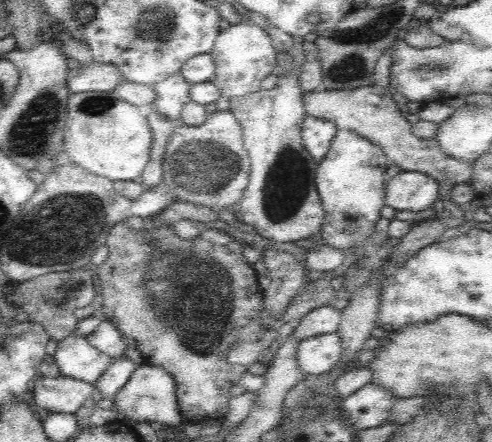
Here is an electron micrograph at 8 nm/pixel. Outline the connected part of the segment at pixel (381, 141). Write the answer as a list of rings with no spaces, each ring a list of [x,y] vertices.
[[[370,84],[354,90],[322,90],[316,88],[312,92],[302,92],[304,110],[308,116],[328,120],[337,130],[352,130],[374,145],[381,146],[389,160],[397,164],[402,171],[422,172],[439,184],[464,184],[472,178],[472,161],[454,159],[442,151],[436,139],[422,139],[415,136],[411,124],[402,116],[396,102],[388,93],[388,88]]]

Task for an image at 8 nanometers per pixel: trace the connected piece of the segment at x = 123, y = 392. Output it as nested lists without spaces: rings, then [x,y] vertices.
[[[144,362],[137,365],[128,382],[116,392],[112,400],[113,409],[121,412],[134,422],[162,422],[166,426],[180,426],[183,423],[182,413],[176,399],[176,383],[174,377],[165,368],[149,365]]]

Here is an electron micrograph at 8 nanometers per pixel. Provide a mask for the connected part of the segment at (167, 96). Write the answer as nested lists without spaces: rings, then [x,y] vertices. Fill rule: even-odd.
[[[180,71],[154,85],[156,98],[153,107],[172,122],[179,122],[183,106],[190,102],[192,83]]]

